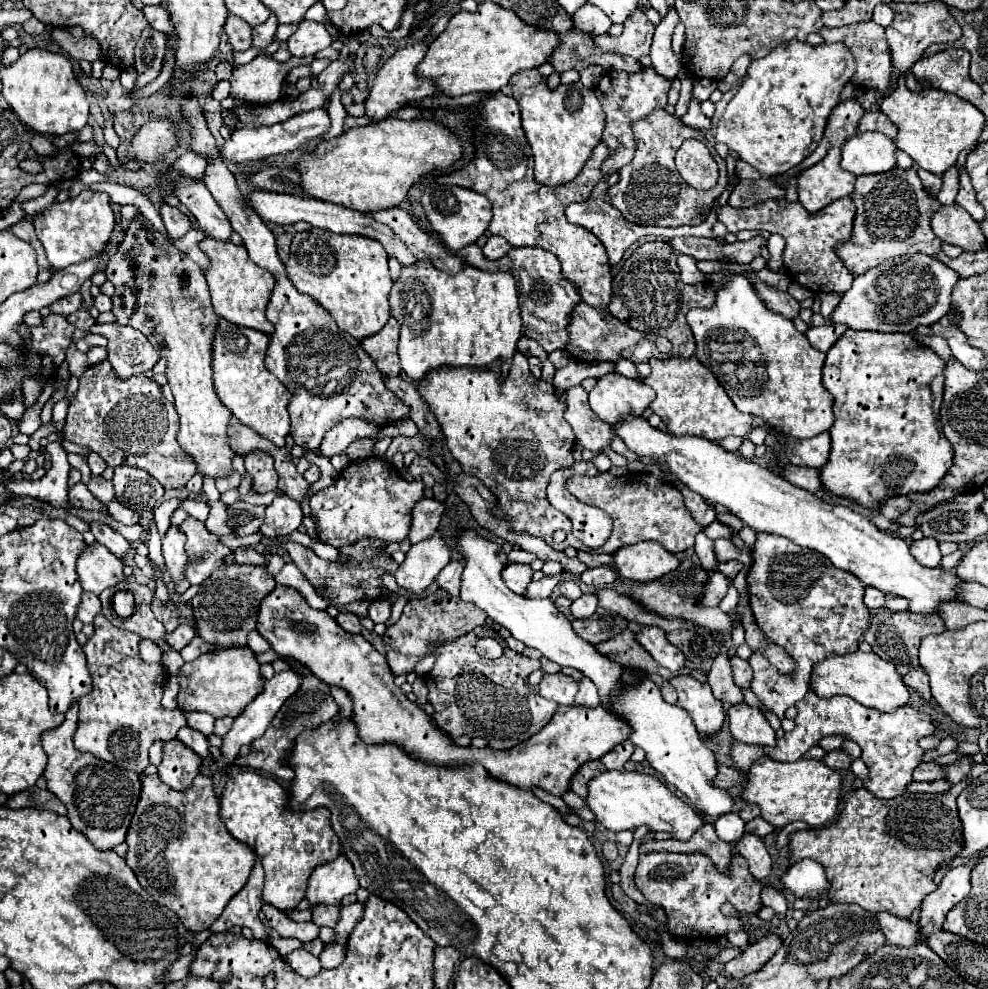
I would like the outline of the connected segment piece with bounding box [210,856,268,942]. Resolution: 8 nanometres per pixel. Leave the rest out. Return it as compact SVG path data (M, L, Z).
M256 856L254 868L250 872L250 878L246 880L246 886L228 902L220 918L210 926L212 932L224 932L234 926L248 926L254 932L256 940L268 942L268 932L262 920L258 918L260 906L262 906L262 884L264 884L264 868L260 864L260 858Z

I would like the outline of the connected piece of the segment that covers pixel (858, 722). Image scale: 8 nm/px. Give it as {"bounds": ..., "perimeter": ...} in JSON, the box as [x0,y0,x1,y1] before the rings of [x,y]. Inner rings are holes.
{"bounds":[730,690,934,798],"perimeter":[[[812,690],[804,696],[804,700],[796,702],[796,726],[792,732],[778,738],[776,746],[748,745],[734,742],[730,756],[740,770],[750,770],[751,765],[760,757],[768,755],[780,762],[796,762],[800,760],[812,746],[816,746],[824,736],[844,734],[854,740],[862,748],[862,760],[870,770],[870,778],[864,786],[876,798],[896,798],[906,792],[906,784],[912,782],[912,772],[920,764],[924,750],[918,746],[918,740],[934,734],[934,724],[926,712],[920,712],[912,706],[904,706],[892,714],[884,714],[872,708],[854,702],[854,698],[834,696],[834,698],[818,698]]]}

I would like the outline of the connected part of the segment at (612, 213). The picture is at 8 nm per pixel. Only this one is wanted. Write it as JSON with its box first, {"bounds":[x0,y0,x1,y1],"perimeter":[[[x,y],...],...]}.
{"bounds":[566,185,732,264],"perimeter":[[[730,185],[714,202],[712,210],[704,222],[696,226],[679,226],[676,228],[671,227],[658,227],[658,226],[638,226],[638,224],[632,224],[628,222],[626,218],[622,218],[622,214],[618,210],[614,210],[612,204],[608,204],[606,200],[592,200],[588,198],[586,202],[580,202],[580,204],[570,204],[566,208],[566,218],[570,224],[574,226],[582,226],[586,230],[590,230],[592,234],[596,234],[600,238],[600,242],[604,244],[604,248],[608,250],[608,258],[610,258],[610,264],[618,264],[624,256],[624,252],[642,236],[655,235],[663,236],[667,239],[672,239],[681,236],[694,236],[694,237],[705,237],[705,238],[716,238],[719,242],[726,242],[724,237],[716,237],[712,232],[712,227],[718,221],[718,212],[721,207],[727,204],[729,195],[732,191],[732,185]]]}

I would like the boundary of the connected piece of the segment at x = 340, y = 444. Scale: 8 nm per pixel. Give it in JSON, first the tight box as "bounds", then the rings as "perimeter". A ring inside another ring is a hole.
{"bounds":[318,418,378,458],"perimeter":[[[348,418],[338,426],[334,426],[330,432],[326,432],[318,450],[322,456],[332,458],[336,454],[346,454],[346,448],[360,436],[376,436],[376,434],[378,434],[378,428],[374,428],[374,424],[358,418]]]}

